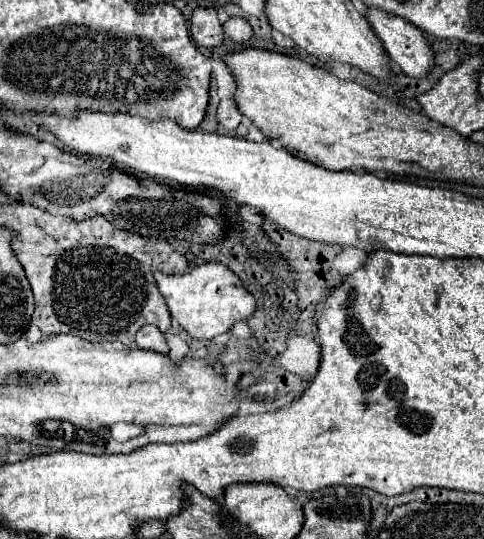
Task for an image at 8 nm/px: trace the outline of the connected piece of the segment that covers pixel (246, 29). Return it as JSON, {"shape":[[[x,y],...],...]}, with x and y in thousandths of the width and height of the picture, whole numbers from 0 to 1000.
{"shape":[[[473,32],[473,35],[461,43],[461,58],[465,58],[486,80],[510,80],[510,72],[523,65],[514,39],[502,35],[502,32]]]}

